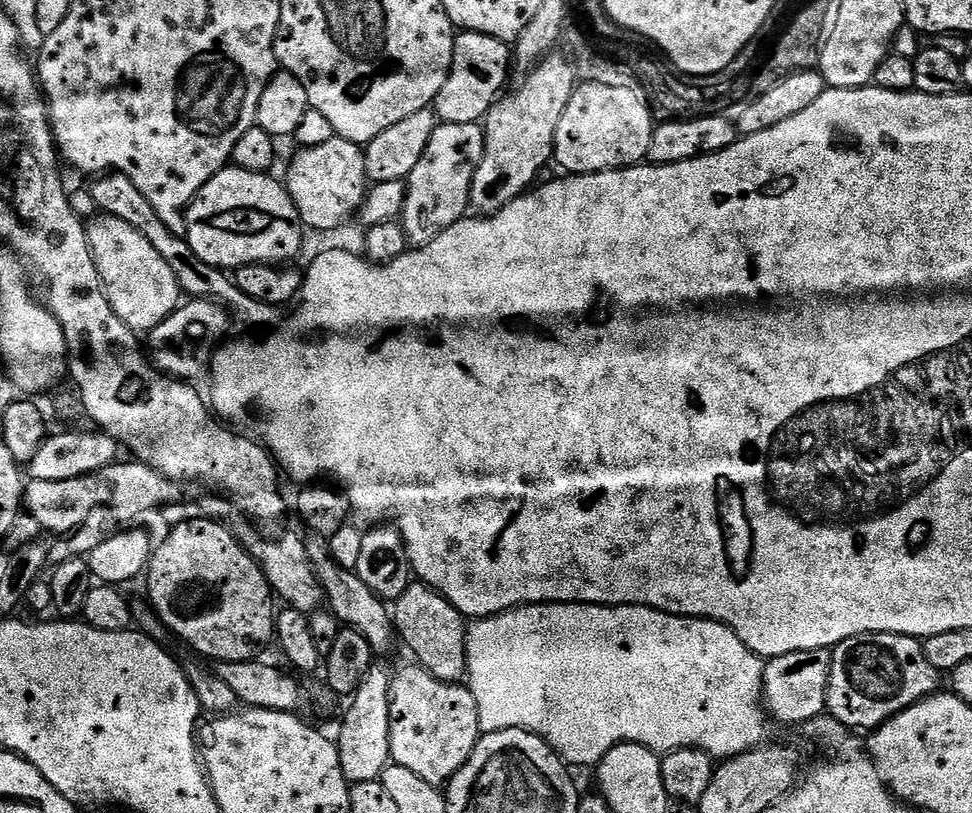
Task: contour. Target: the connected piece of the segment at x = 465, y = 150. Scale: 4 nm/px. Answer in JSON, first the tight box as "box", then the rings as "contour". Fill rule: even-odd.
{"box":[398,123,484,248],"contour":[[[437,123],[434,134],[430,134],[430,143],[422,153],[422,159],[418,161],[418,166],[414,166],[414,170],[410,170],[404,185],[406,198],[398,223],[404,227],[409,245],[417,248],[426,246],[434,242],[442,230],[450,230],[454,222],[469,215],[470,190],[483,153],[484,129],[480,124]]]}

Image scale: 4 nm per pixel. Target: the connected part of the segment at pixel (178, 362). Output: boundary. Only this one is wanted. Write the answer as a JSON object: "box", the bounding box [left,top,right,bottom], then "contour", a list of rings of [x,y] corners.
{"box":[150,298,230,378],"contour":[[[192,298],[181,303],[176,311],[150,333],[150,359],[153,365],[168,378],[193,378],[203,368],[205,371],[209,367],[213,352],[225,339],[223,336],[228,332],[228,320],[230,321],[228,309],[214,300]]]}

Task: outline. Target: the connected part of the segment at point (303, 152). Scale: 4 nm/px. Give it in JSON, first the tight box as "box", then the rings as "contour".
{"box":[286,138,370,232],"contour":[[[334,138],[322,146],[300,148],[288,164],[286,187],[305,229],[332,232],[339,224],[355,217],[370,187],[366,174],[366,158],[361,145]]]}

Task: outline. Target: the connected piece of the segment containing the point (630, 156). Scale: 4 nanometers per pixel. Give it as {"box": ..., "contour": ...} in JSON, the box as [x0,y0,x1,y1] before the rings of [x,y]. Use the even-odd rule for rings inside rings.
{"box":[554,82,654,176],"contour":[[[584,82],[572,92],[562,122],[558,122],[554,149],[555,163],[560,163],[565,173],[585,176],[611,168],[631,168],[647,157],[654,127],[652,112],[634,89],[620,83]]]}

